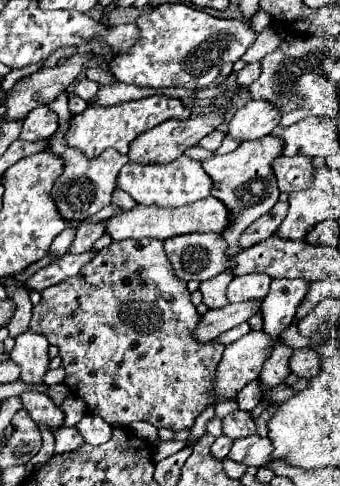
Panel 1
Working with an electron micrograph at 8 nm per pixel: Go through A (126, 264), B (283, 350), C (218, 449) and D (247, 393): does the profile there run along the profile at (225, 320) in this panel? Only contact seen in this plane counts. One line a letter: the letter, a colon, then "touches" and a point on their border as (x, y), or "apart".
A: touches (197, 339)
B: apart
C: apart
D: apart

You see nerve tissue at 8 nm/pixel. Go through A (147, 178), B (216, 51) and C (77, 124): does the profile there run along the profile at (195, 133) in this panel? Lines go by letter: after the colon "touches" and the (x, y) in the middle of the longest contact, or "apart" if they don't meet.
A: touches (156, 163)
B: apart
C: touches (153, 127)

